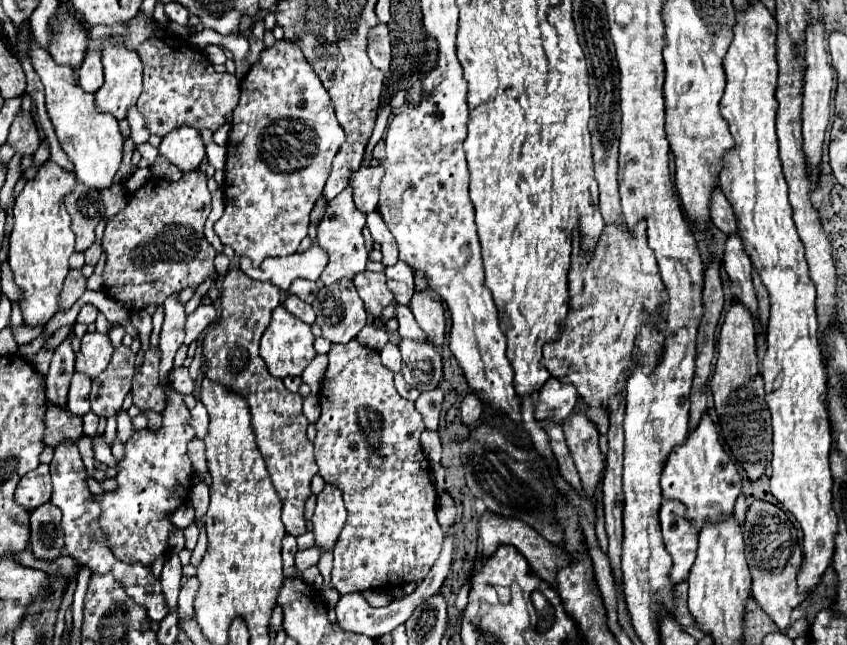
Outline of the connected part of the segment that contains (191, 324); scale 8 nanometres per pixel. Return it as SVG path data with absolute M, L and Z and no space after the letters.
M210 303L210 305L200 305L194 313L190 313L188 315L188 319L186 319L186 339L184 339L184 343L186 345L190 345L194 339L198 339L200 337L200 333L212 323L216 319L216 309L214 309L214 305Z

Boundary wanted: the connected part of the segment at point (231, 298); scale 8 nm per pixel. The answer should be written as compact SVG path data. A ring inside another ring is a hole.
M230 269L222 283L222 317L214 331L202 341L202 377L224 385L242 395L250 407L252 429L260 453L274 481L274 489L282 501L282 521L286 533L300 537L306 533L304 501L310 497L310 481L318 473L314 447L306 439L308 421L302 413L300 393L286 391L282 379L272 377L258 355L258 343L270 323L272 309L280 305L280 289L272 283L250 279L240 269Z

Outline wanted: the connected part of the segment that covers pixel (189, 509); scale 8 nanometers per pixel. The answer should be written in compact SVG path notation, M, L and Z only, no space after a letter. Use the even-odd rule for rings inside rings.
M190 503L184 504L183 510L182 506L176 509L170 516L170 520L177 528L184 529L195 521L195 510Z

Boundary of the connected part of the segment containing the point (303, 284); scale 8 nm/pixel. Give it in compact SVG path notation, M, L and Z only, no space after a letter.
M296 279L292 285L290 285L290 293L300 297L302 301L306 303L314 303L316 299L316 293L318 293L318 283L316 281L308 281L308 279Z

